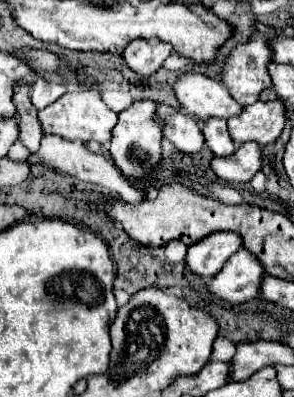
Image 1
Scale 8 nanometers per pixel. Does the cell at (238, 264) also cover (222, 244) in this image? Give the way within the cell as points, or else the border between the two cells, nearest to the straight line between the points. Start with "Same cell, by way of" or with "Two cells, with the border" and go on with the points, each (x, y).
Two cells, with the border (209, 279), (220, 273), (229, 257), (232, 257), (242, 246)

